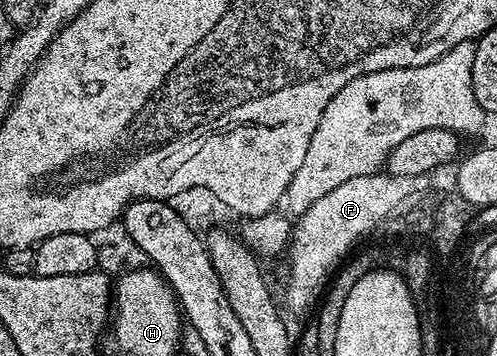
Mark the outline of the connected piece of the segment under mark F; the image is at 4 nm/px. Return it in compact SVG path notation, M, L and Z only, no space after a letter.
M378 173L351 177L343 181L343 185L331 189L331 193L319 197L307 213L300 215L291 231L291 242L287 247L289 280L285 283L286 305L293 311L301 311L313 298L316 300L323 291L319 285L321 275L343 259L346 247L357 238L357 234L370 227L373 220L381 219L398 200L405 198L410 189L410 178Z

